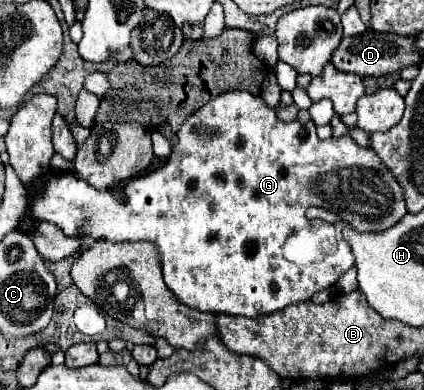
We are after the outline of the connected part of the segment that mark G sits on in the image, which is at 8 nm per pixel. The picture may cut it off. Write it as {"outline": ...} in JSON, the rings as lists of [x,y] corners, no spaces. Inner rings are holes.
{"outline":[[[242,90],[224,92],[218,98],[212,98],[210,102],[206,102],[206,106],[198,108],[176,132],[176,142],[174,142],[174,148],[172,148],[168,162],[162,168],[148,172],[148,176],[142,174],[142,176],[130,180],[122,190],[106,190],[106,192],[98,192],[90,184],[74,178],[74,174],[70,174],[70,172],[62,174],[62,176],[50,176],[44,182],[44,186],[32,194],[30,210],[32,210],[32,216],[36,220],[50,222],[50,224],[58,226],[68,236],[78,236],[78,226],[84,226],[86,234],[94,240],[98,240],[98,238],[106,238],[110,242],[152,240],[160,250],[164,282],[182,304],[198,308],[202,312],[218,312],[218,314],[222,312],[222,314],[246,316],[246,318],[256,318],[258,314],[272,314],[272,312],[282,310],[290,304],[296,304],[300,300],[310,300],[318,290],[332,286],[340,278],[342,272],[352,268],[354,266],[354,254],[352,254],[350,244],[346,242],[346,238],[342,234],[344,226],[352,226],[358,232],[384,232],[386,228],[394,226],[408,212],[406,202],[404,202],[404,194],[402,194],[402,186],[398,186],[398,180],[394,178],[394,174],[390,174],[390,170],[378,158],[378,154],[374,154],[374,150],[358,146],[348,134],[342,138],[328,138],[322,142],[320,138],[316,138],[316,124],[312,120],[306,124],[300,124],[298,120],[280,122],[276,118],[274,110],[268,108],[260,96],[252,96],[250,92],[242,92]],[[310,206],[324,208],[324,210],[336,214],[338,220],[334,224],[324,222],[324,220],[314,224],[306,218],[306,210]]]}

